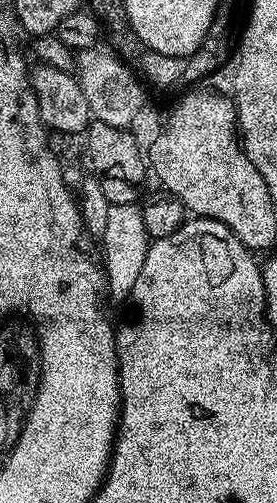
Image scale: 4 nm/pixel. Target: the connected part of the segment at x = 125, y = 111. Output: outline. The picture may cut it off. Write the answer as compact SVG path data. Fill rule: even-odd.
M99 46L91 47L85 51L75 52L76 65L74 74L78 85L81 86L83 96L86 97L86 102L91 111L91 118L98 122L105 122L108 125L129 128L134 117L137 116L141 110L146 107L144 101L144 91L140 88L142 86L141 80L138 78L137 72L124 59L120 58L111 50L105 49L100 51Z

